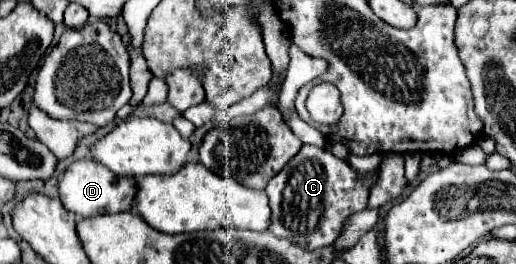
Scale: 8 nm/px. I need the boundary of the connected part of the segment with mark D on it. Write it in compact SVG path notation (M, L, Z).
M78 159L68 165L64 171L60 183L60 201L68 211L74 211L78 217L92 217L100 213L118 213L128 211L132 197L134 197L134 181L126 179L122 175L114 175L110 169L102 167L100 163L94 163L92 159Z

